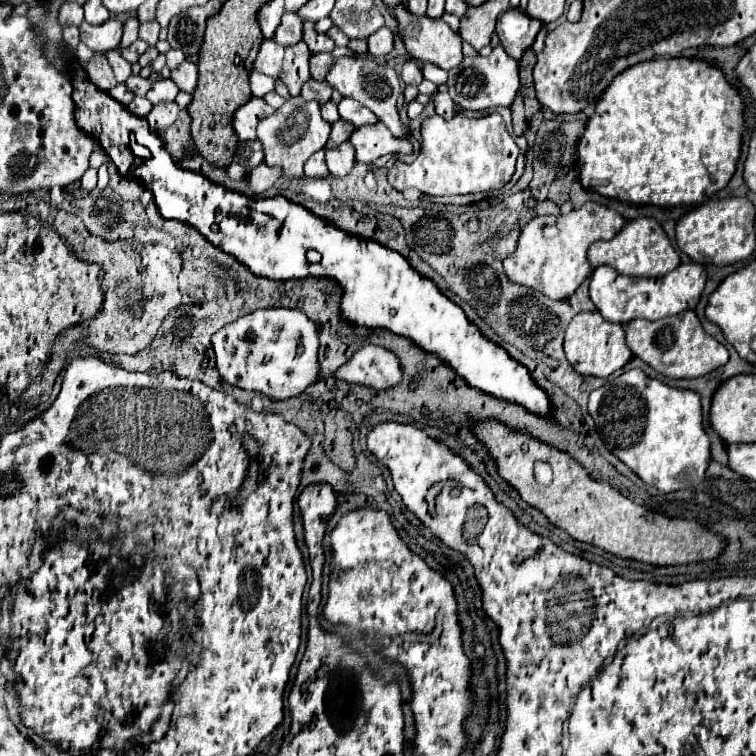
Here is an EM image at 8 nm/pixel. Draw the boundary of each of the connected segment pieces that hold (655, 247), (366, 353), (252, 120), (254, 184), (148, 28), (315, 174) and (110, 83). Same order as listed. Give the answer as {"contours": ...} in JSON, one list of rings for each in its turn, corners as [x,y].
{"contours":[[[[647,216],[627,222],[625,228],[613,240],[595,242],[589,248],[587,258],[593,268],[605,264],[627,276],[665,276],[667,272],[675,270],[681,264],[679,254],[671,246],[671,242],[669,242],[667,234],[663,232],[663,228],[659,226],[659,222],[655,218],[647,218]]],[[[367,344],[357,350],[351,360],[335,372],[333,378],[373,390],[391,390],[401,384],[403,366],[391,350]]],[[[251,98],[247,104],[243,104],[235,116],[233,116],[233,130],[235,136],[239,138],[239,142],[247,142],[247,140],[255,140],[255,130],[257,124],[271,116],[275,110],[271,106],[267,106],[261,98]]],[[[259,164],[247,172],[247,186],[251,192],[257,192],[257,194],[271,188],[277,180],[279,180],[279,170],[263,166],[263,164]]],[[[155,20],[145,22],[139,26],[139,38],[145,40],[149,46],[157,44],[157,36],[159,36],[159,24]]],[[[319,150],[311,154],[311,158],[305,162],[305,176],[307,178],[327,178],[327,166],[325,166],[325,150]]],[[[97,52],[85,66],[85,72],[87,72],[87,78],[91,80],[91,84],[95,84],[101,92],[109,92],[111,88],[117,86],[113,74],[111,74],[111,66],[105,58],[105,54]]]]}

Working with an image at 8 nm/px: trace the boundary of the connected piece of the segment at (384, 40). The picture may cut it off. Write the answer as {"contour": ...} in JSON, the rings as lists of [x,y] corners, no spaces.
{"contour":[[[383,26],[367,38],[367,44],[369,44],[369,56],[373,56],[373,58],[387,56],[393,48],[393,32]]]}

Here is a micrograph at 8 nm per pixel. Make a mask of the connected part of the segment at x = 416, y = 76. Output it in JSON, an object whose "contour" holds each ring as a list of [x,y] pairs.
{"contour":[[[407,60],[405,66],[403,66],[403,72],[401,72],[401,80],[405,84],[411,84],[411,86],[417,86],[421,80],[423,80],[423,74],[421,74],[421,64],[417,60]]]}

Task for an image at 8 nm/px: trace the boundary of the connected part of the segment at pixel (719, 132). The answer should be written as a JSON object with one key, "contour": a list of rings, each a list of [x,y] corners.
{"contour":[[[659,58],[659,60],[651,60],[651,62],[641,62],[639,66],[631,66],[631,70],[625,70],[623,74],[619,74],[619,78],[615,78],[615,82],[611,82],[611,86],[607,86],[607,90],[603,92],[603,96],[599,98],[597,106],[595,106],[595,114],[589,118],[585,132],[579,140],[579,150],[577,150],[577,166],[579,166],[579,180],[583,184],[583,188],[589,190],[589,184],[593,180],[607,180],[605,186],[597,186],[593,188],[595,192],[607,196],[607,198],[615,198],[621,202],[629,202],[629,204],[653,204],[653,206],[681,206],[681,204],[701,204],[705,202],[709,196],[713,196],[715,192],[719,192],[721,188],[727,186],[727,182],[731,180],[737,160],[741,156],[741,140],[743,134],[747,132],[747,122],[743,116],[743,96],[737,90],[737,86],[729,84],[723,70],[719,70],[713,64],[705,64],[705,60],[691,60],[691,58]]]}

